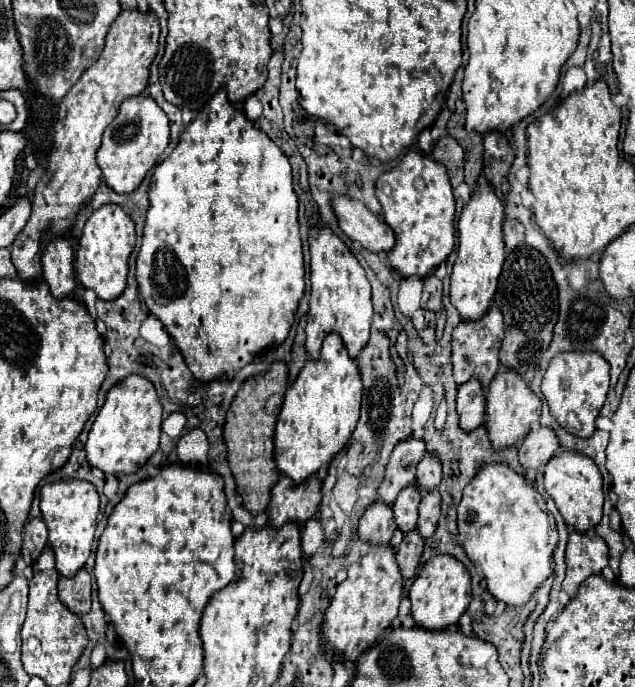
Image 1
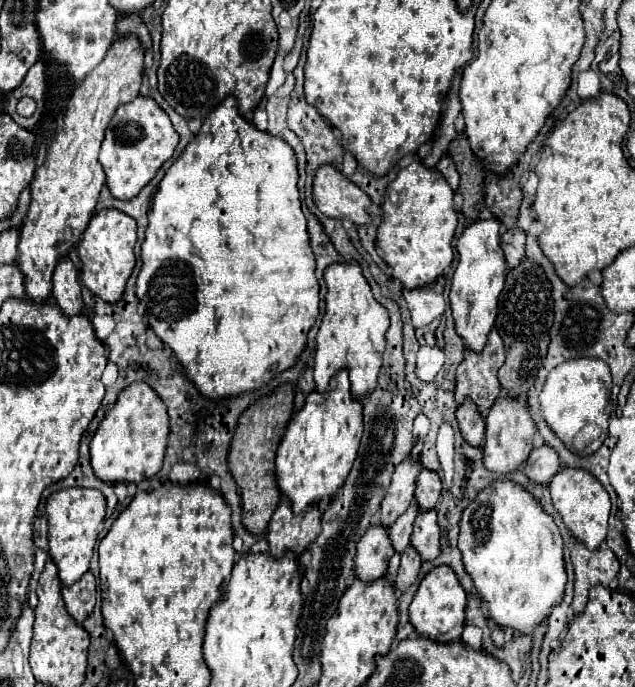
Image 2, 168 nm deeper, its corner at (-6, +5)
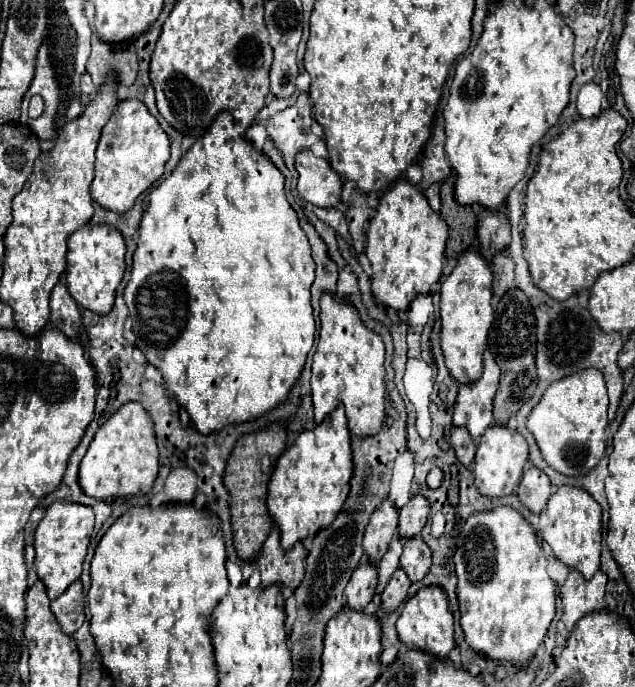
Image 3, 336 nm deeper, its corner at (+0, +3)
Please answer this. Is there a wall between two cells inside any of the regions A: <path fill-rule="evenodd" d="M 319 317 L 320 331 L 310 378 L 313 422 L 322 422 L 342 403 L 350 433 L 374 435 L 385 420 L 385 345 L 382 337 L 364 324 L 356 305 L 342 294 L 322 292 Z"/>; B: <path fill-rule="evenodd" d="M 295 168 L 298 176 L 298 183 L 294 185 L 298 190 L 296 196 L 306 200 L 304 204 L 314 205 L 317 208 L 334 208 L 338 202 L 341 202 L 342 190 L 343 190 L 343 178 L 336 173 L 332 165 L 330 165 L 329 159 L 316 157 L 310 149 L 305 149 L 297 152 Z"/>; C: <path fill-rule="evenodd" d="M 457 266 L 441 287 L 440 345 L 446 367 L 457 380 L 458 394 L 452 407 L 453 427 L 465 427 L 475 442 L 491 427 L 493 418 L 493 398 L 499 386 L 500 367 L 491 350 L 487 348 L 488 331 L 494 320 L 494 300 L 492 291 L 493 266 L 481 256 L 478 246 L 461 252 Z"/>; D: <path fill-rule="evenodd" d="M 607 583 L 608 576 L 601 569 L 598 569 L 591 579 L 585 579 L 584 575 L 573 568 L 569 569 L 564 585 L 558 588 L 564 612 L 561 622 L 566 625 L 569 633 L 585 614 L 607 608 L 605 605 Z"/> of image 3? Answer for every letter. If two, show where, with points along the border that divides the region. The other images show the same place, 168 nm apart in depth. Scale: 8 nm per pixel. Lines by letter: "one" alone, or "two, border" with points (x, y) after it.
A: one
B: one
C: two, border (486, 346), (482, 352), (481, 374), (469, 383), (458, 383)
D: one

